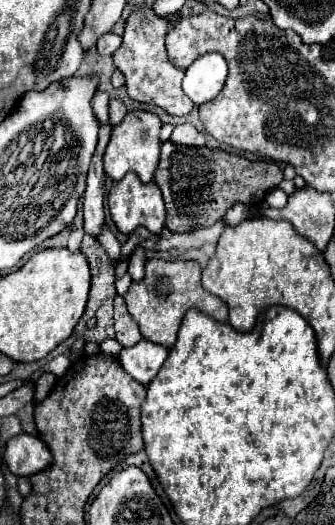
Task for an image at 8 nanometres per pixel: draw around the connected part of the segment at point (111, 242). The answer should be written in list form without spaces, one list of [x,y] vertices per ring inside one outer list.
[[[103,226],[101,228],[101,234],[99,234],[99,238],[97,238],[103,246],[105,246],[105,250],[107,250],[107,254],[109,254],[109,258],[113,258],[115,260],[115,264],[119,262],[119,256],[121,256],[121,244],[119,244],[119,240],[111,234],[111,230],[107,228],[107,226]]]

